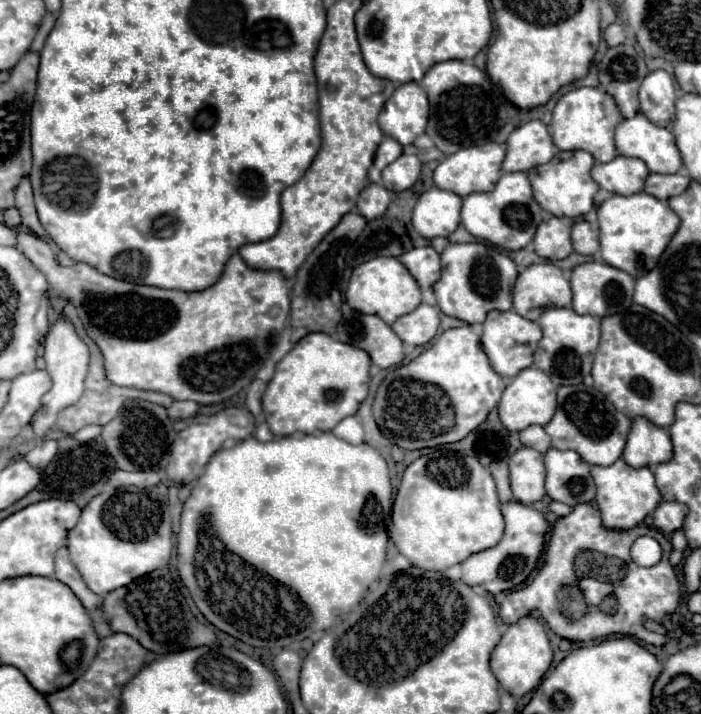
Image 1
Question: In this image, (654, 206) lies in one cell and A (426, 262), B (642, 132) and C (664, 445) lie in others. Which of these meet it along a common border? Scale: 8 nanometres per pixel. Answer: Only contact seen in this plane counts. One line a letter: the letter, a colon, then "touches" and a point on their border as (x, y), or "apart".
A: apart
B: apart
C: apart

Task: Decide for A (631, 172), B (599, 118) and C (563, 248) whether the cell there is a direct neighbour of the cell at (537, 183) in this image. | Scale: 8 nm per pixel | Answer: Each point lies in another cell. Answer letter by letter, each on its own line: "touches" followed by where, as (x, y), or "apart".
A: touches (593, 178)
B: touches (580, 149)
C: touches (560, 217)

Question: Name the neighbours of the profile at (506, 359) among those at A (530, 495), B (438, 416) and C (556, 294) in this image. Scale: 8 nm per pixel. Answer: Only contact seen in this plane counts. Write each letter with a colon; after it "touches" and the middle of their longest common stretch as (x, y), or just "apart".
A: apart
B: touches (491, 364)
C: touches (522, 316)

